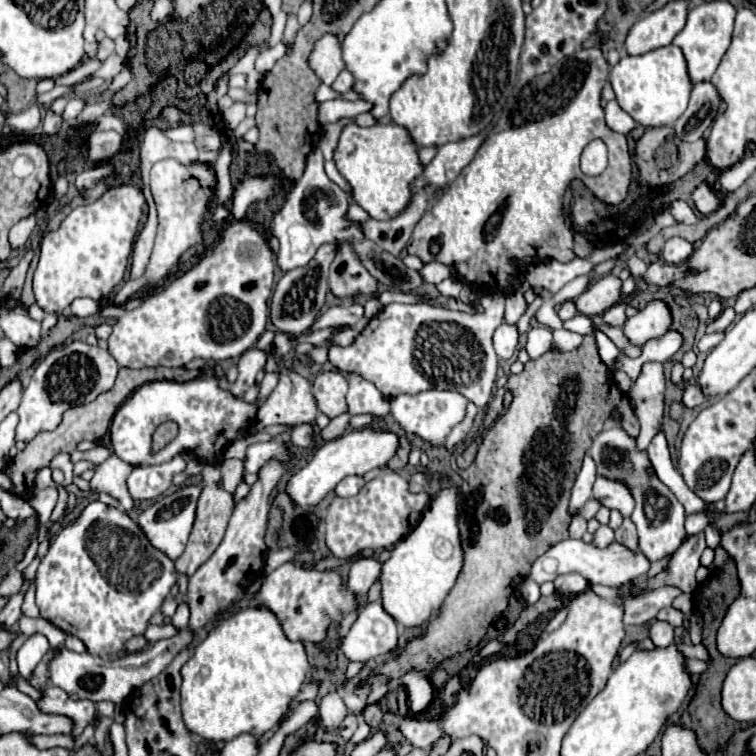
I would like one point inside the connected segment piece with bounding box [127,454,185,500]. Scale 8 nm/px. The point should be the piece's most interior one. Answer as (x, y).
(145, 483)

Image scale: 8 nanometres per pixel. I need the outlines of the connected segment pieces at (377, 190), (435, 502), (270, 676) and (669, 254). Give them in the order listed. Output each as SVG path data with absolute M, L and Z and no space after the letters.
M391 122L371 128L347 124L335 150L335 164L353 188L353 202L365 208L375 220L391 220L397 212L405 212L405 204L413 198L411 184L425 170L419 160L419 148L409 144L409 132Z
M451 484L441 488L433 498L429 508L423 512L419 524L401 538L393 550L391 558L381 566L381 602L393 620L405 628L421 626L441 608L445 596L451 592L463 564L461 534L457 528L459 520L459 486Z
M243 606L237 612L223 618L217 626L213 626L207 632L207 636L195 646L191 660L183 666L181 670L183 722L193 734L213 742L233 740L235 736L245 732L259 736L279 722L289 702L299 694L307 670L309 660L303 642L291 642L281 628L281 620L277 620L277 616L273 616L273 612L269 612L267 608Z
M669 238L661 250L661 256L665 258L665 262L669 264L681 264L683 260L689 258L689 254L693 252L693 244L689 244L683 238Z

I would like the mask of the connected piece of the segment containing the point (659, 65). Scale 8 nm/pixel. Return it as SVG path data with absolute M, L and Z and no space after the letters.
M673 44L655 48L645 56L621 56L621 60L611 68L609 82L617 94L619 106L645 128L673 126L677 118L685 112L689 104L689 94L693 90L685 56Z

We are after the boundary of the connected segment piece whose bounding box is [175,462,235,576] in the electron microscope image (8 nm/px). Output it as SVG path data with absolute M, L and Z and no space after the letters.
M213 462L213 464L205 464L203 468L203 476L201 476L201 482L203 482L203 492L201 492L201 498L199 498L199 506L197 506L197 518L195 518L195 526L191 530L191 536L189 536L189 542L187 542L187 548L185 552L175 560L175 568L179 574L185 574L185 576L193 576L193 572L205 564L205 560L209 560L209 556L213 554L213 548L217 548L217 544L221 544L221 536L225 536L225 528L227 528L227 522L229 522L229 516L233 512L233 494L219 488L217 486L217 480L221 478L221 462Z

